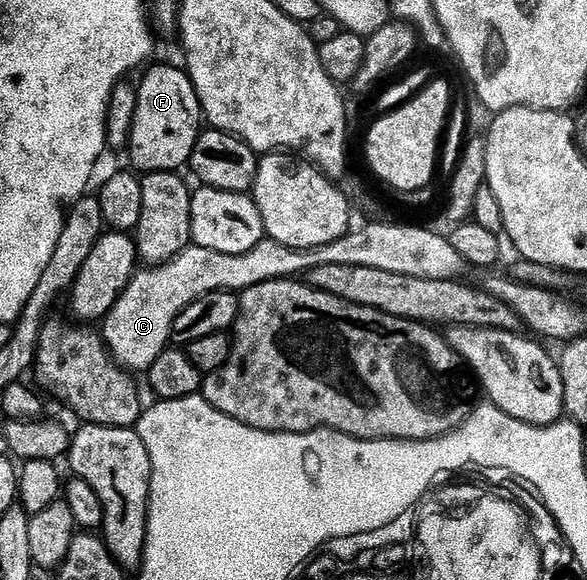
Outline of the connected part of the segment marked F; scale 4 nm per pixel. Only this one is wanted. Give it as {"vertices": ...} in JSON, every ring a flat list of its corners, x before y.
{"vertices":[[165,63,152,67,144,72,141,83,136,84,135,121,131,125,127,156,141,173,180,172,181,166,184,168,190,162,196,141,203,132,201,102,188,70,168,67]]}

